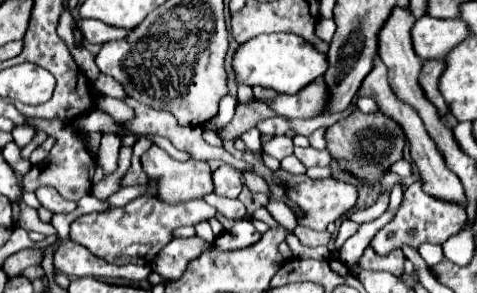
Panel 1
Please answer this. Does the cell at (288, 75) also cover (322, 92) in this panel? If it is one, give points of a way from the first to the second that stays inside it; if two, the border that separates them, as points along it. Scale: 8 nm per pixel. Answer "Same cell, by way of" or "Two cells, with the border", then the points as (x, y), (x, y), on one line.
Two cells, with the border (252, 88), (263, 87), (264, 89), (271, 89), (281, 94), (294, 94), (306, 87), (306, 85), (311, 84), (319, 76), (323, 76)

